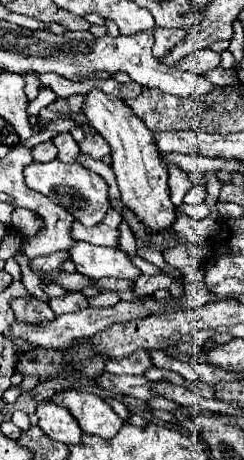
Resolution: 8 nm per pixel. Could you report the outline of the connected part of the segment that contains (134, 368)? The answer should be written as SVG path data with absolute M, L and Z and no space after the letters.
M137 350L131 354L131 358L125 358L123 362L107 362L105 372L111 374L143 374L153 366L153 360L147 350Z

